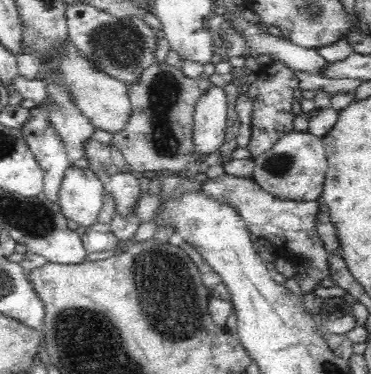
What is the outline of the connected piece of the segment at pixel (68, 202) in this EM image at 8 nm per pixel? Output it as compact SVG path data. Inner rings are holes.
M70 165L61 182L58 204L67 219L88 228L97 222L104 192L104 185L94 172Z

